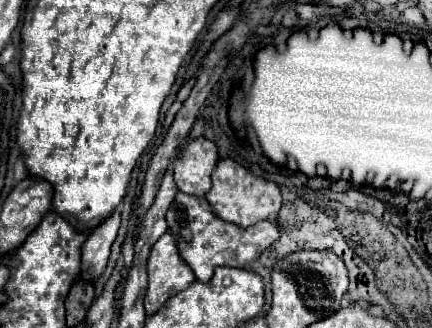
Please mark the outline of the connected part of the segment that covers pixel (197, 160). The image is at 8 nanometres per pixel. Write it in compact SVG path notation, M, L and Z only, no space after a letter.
M197 138L187 144L183 156L175 164L175 182L181 192L205 196L211 188L211 172L219 160L217 144L207 138Z

